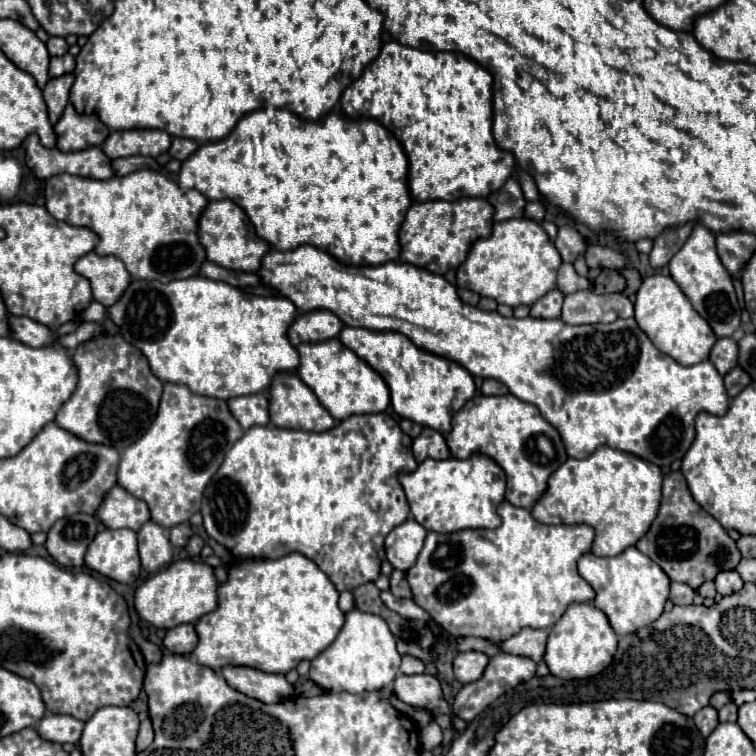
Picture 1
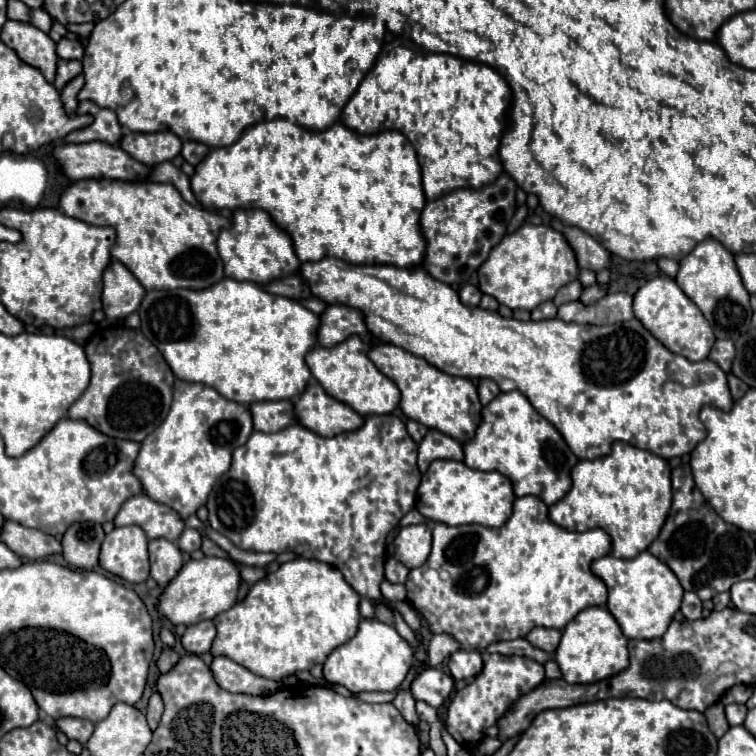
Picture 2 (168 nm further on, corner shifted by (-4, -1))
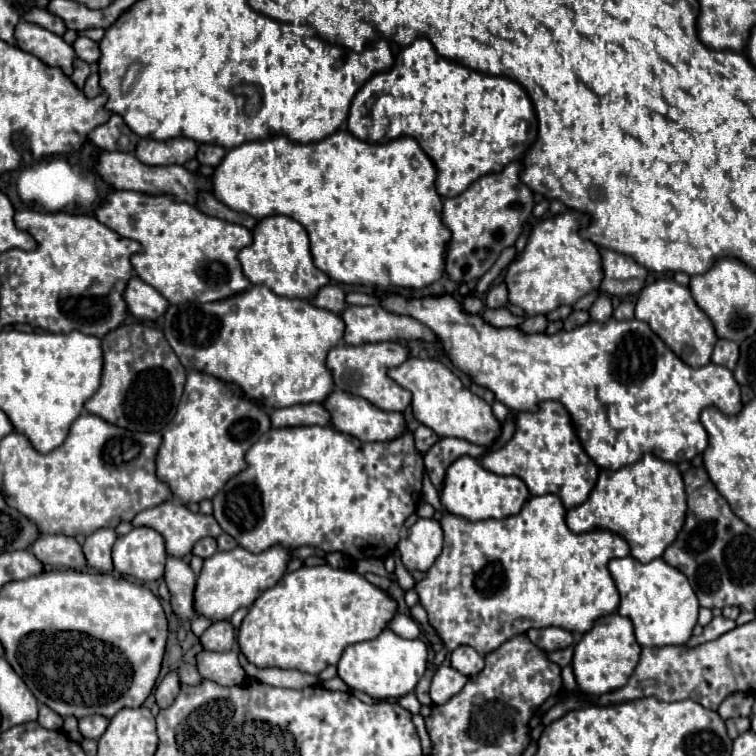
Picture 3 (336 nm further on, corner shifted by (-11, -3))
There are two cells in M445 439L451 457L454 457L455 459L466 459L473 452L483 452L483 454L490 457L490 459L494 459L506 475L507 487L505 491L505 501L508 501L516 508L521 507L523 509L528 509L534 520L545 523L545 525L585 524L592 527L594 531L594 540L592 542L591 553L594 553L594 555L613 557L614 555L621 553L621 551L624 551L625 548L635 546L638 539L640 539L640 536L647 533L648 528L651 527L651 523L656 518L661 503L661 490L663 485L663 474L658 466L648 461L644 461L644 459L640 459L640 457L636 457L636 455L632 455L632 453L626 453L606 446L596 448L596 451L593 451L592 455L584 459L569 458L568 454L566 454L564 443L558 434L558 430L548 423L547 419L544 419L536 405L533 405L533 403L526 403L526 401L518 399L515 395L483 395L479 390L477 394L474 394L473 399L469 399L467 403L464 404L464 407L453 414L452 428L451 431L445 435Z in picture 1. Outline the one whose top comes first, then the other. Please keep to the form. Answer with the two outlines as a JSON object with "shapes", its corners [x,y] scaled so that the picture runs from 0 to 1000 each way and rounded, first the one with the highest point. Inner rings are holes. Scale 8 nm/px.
{"shapes":[[[[634,516],[620,528],[606,545],[598,550],[597,570],[589,575],[590,587],[602,607],[616,607],[626,598],[639,598],[640,602],[653,607],[667,623],[671,634],[668,663],[677,669],[701,675],[709,661],[717,656],[724,643],[728,628],[739,620],[747,608],[753,607],[749,601],[746,586],[731,562],[714,548],[705,533],[696,533],[681,522],[639,522]]],[[[795,590],[772,607],[753,606],[725,632],[717,656],[702,671],[704,685],[721,694],[774,693],[783,697],[782,731],[811,737],[840,722],[868,685],[877,627],[870,616],[817,594]]]]}

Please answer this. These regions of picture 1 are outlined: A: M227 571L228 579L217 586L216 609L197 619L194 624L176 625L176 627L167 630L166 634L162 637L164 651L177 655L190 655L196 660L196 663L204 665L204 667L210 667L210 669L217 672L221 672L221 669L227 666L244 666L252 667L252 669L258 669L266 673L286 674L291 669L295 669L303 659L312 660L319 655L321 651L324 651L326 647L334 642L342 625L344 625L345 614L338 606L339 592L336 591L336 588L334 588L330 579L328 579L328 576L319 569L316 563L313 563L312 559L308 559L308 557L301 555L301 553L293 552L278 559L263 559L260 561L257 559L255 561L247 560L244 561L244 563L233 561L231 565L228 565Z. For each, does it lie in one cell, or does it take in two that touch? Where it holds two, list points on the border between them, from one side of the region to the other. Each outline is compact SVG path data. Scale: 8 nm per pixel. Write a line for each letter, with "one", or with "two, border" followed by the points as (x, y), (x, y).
A: two, border (193, 624), (196, 643), (190, 654)

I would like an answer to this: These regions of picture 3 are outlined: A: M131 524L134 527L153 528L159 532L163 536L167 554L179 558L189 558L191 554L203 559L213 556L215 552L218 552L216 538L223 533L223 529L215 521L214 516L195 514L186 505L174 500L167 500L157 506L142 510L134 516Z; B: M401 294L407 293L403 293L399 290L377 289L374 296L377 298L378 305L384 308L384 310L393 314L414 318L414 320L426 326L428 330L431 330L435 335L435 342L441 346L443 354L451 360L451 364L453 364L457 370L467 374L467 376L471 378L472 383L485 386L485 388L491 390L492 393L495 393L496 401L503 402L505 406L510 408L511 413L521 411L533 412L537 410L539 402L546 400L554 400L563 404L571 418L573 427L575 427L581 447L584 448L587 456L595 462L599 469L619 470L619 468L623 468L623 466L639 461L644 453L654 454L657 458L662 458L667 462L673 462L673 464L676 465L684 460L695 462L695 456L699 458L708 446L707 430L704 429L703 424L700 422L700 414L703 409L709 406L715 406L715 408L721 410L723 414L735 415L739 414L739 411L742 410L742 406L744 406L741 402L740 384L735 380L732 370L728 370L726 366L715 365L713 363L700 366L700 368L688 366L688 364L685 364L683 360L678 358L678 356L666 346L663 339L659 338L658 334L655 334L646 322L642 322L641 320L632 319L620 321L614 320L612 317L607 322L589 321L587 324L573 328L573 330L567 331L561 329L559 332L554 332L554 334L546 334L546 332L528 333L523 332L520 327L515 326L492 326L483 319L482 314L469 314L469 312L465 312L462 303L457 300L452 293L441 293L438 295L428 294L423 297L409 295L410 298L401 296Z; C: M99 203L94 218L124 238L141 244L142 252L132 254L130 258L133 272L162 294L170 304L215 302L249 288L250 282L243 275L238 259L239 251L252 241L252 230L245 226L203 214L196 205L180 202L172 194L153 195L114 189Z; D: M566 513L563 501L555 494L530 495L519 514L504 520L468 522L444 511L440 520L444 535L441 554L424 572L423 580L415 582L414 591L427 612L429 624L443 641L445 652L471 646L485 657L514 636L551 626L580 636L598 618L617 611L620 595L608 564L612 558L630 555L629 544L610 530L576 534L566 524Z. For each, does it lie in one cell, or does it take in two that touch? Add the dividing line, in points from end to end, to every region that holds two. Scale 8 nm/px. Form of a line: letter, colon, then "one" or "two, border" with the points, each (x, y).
A: two, border (215, 539), (208, 535), (201, 537), (192, 546), (191, 553)
B: one
C: one
D: one

